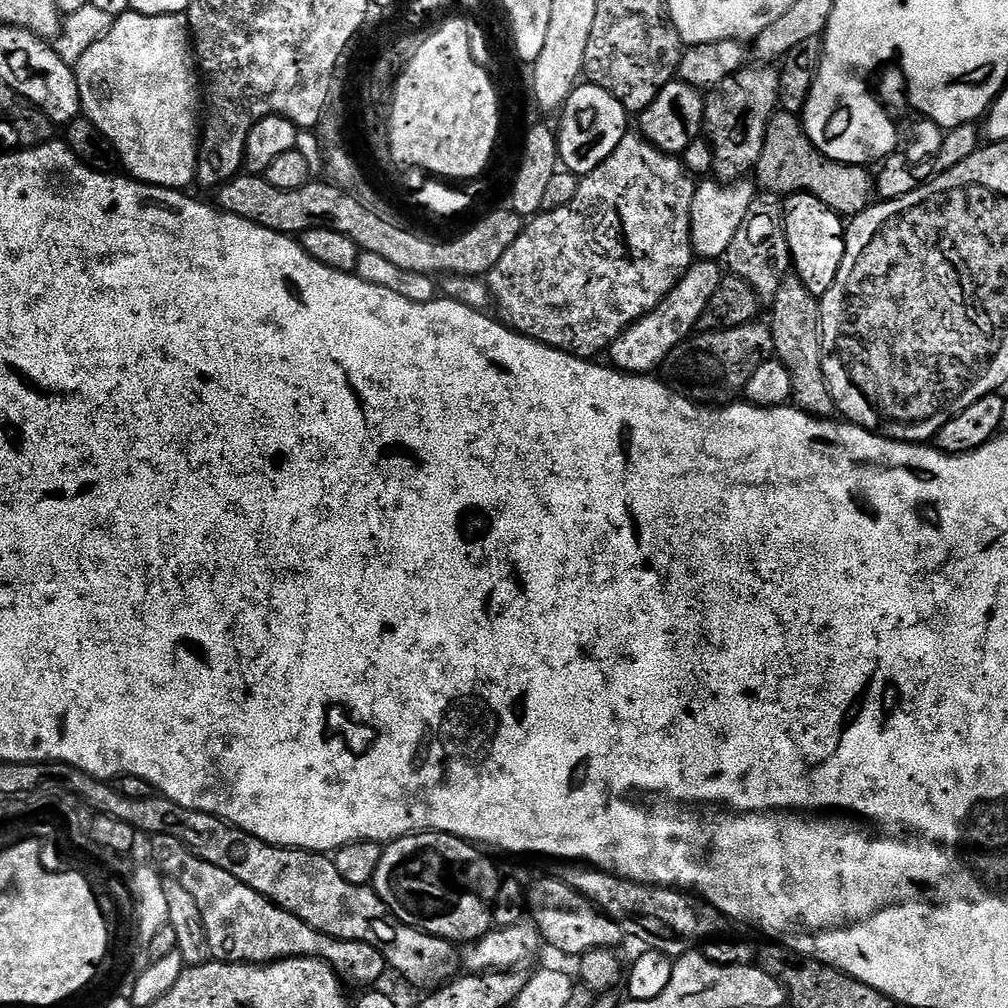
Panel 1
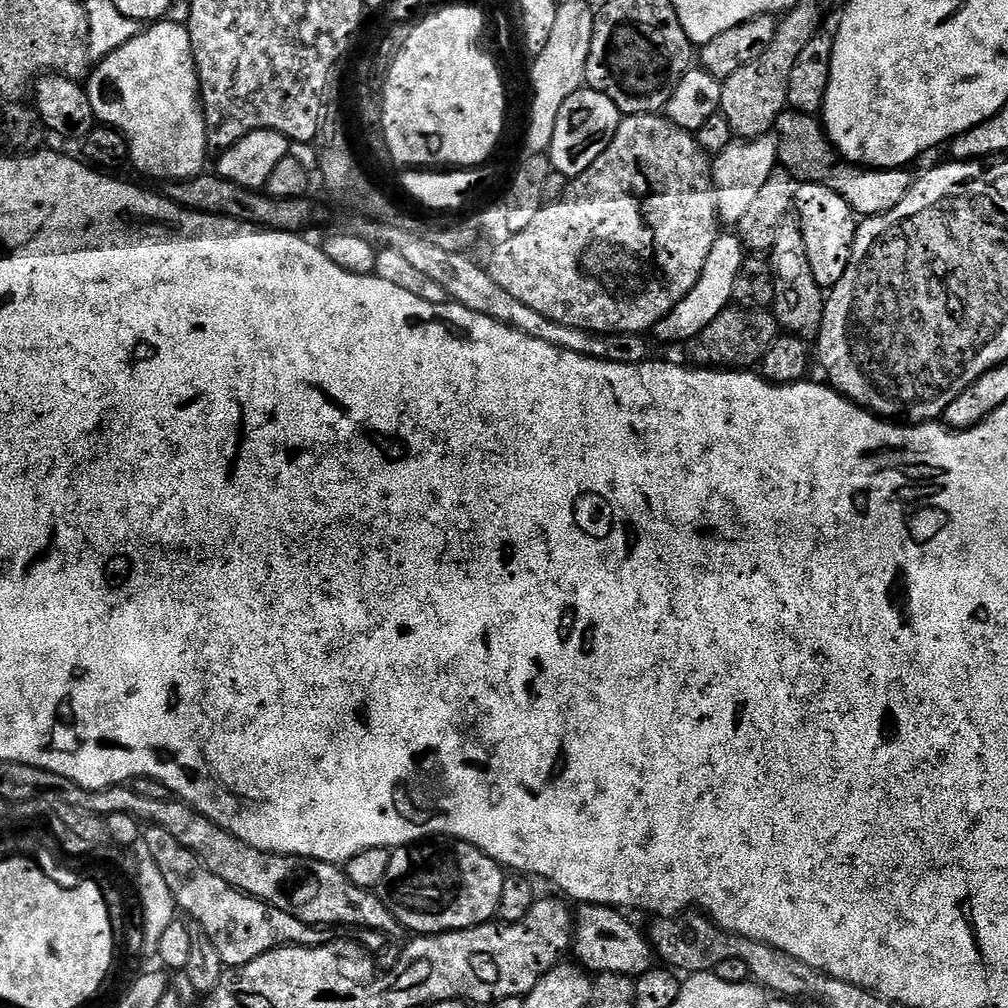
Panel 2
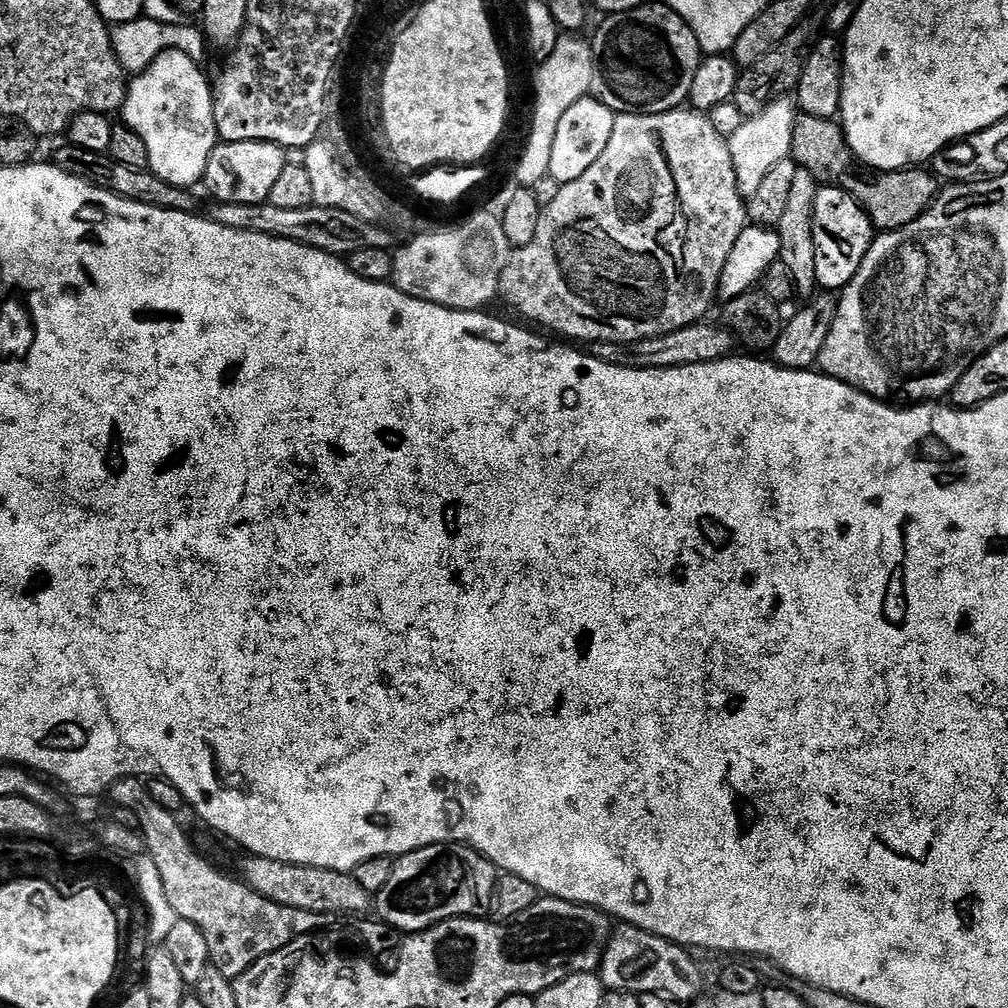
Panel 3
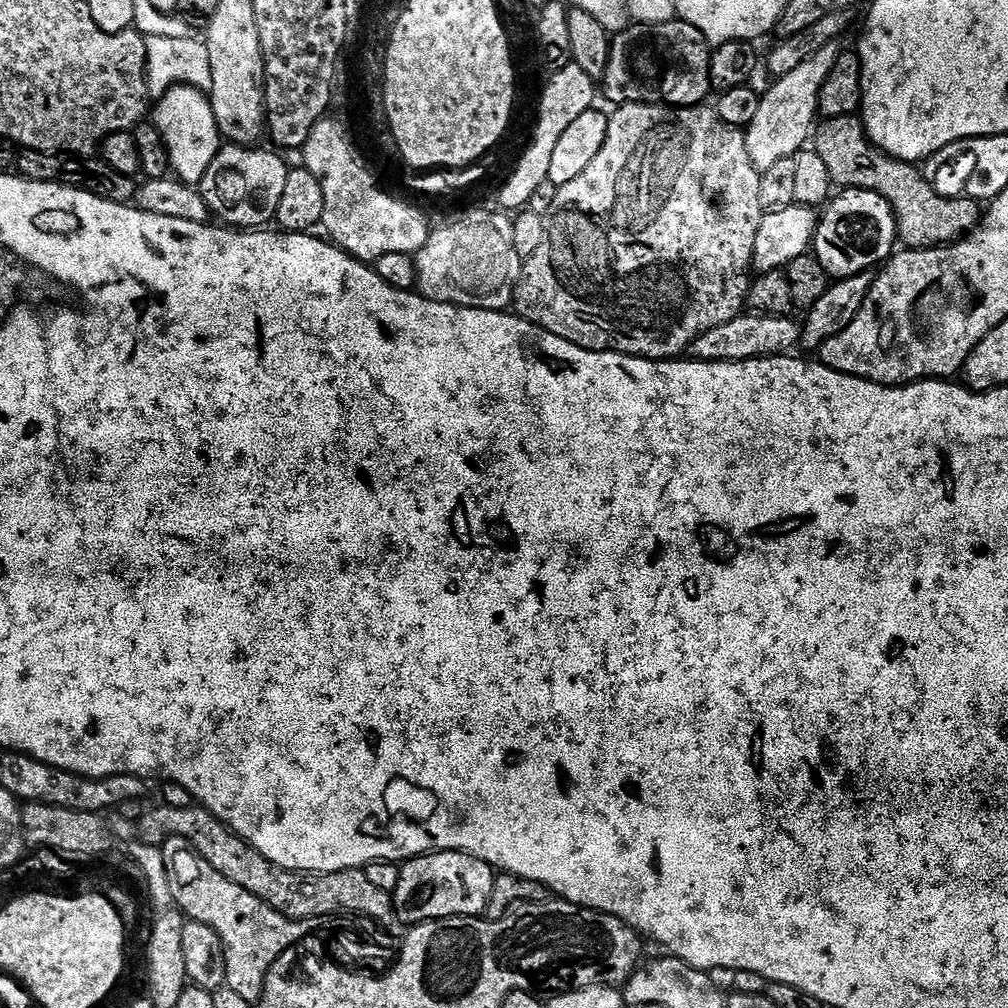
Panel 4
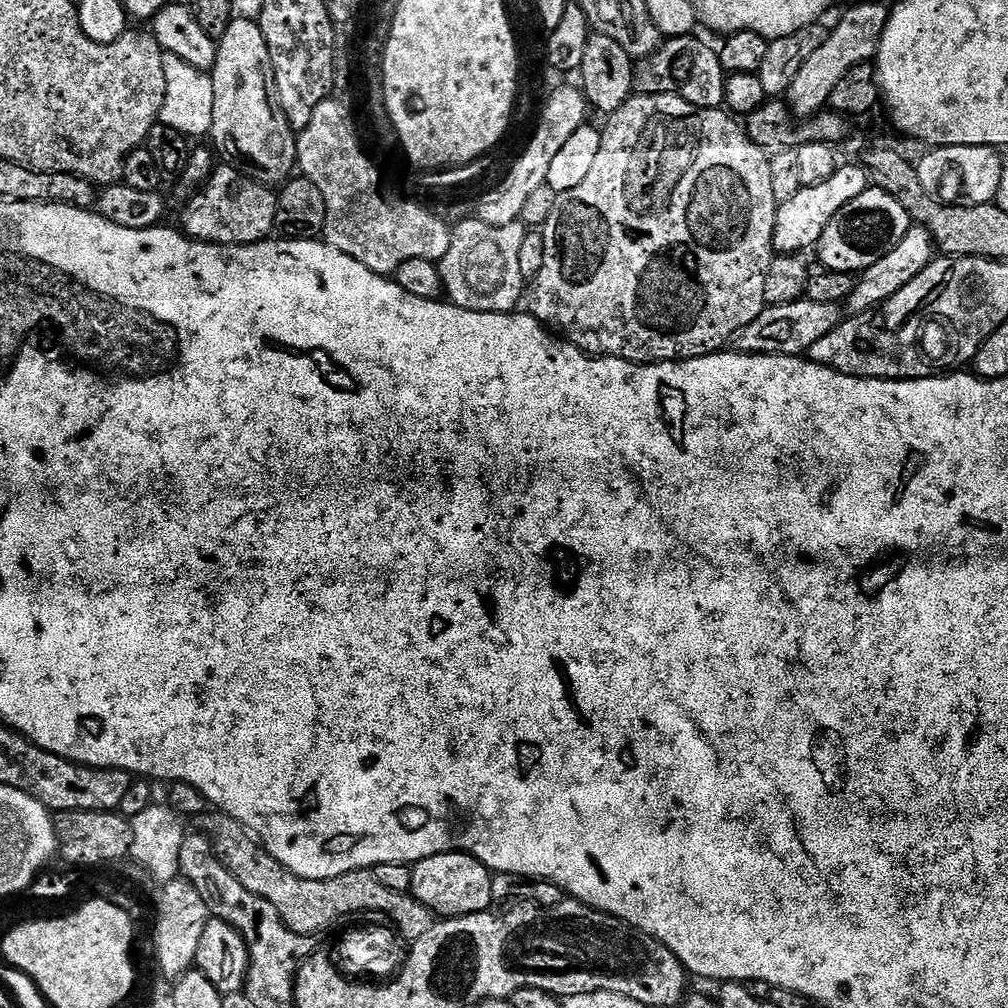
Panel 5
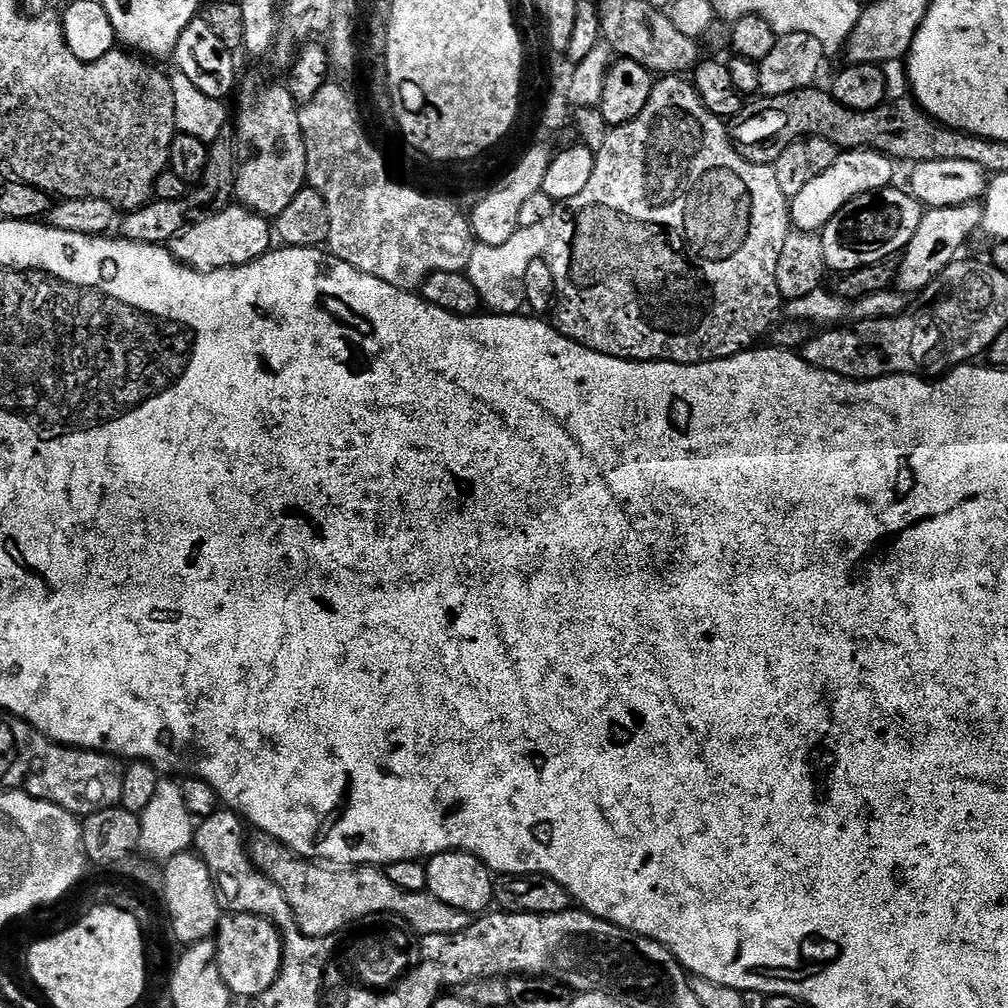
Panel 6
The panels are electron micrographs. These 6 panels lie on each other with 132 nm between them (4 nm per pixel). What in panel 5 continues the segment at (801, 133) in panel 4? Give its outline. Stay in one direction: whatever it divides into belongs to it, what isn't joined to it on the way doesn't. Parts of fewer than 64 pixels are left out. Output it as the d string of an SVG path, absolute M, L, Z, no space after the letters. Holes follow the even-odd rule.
M856 4L836 25L831 25L826 42L802 62L798 74L786 93L786 103L793 115L807 118L816 115L827 105L830 94L834 94L834 86L854 66L875 61L876 51L880 45L882 34L886 30L889 5Z

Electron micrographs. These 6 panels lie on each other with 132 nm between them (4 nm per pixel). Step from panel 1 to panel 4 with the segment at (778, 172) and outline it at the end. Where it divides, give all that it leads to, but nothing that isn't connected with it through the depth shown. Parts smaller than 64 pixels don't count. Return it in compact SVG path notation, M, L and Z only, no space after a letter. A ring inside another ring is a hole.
M859 115L824 118L814 132L814 151L822 158L837 189L857 188L882 194L896 215L896 234L905 249L938 248L963 240L981 223L982 208L975 200L951 200L935 192L933 181L927 180L915 163L887 156L873 144Z

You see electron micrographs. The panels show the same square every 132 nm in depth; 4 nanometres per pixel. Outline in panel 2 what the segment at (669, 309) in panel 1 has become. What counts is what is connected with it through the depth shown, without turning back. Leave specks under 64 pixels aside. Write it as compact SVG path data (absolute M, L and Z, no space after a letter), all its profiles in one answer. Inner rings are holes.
M721 234L714 242L714 250L710 250L710 258L706 258L706 266L702 270L702 278L694 290L670 312L665 320L661 320L654 329L654 335L660 340L693 340L718 314L722 314L734 300L734 284L738 282L738 274L746 259L746 249L739 235Z

